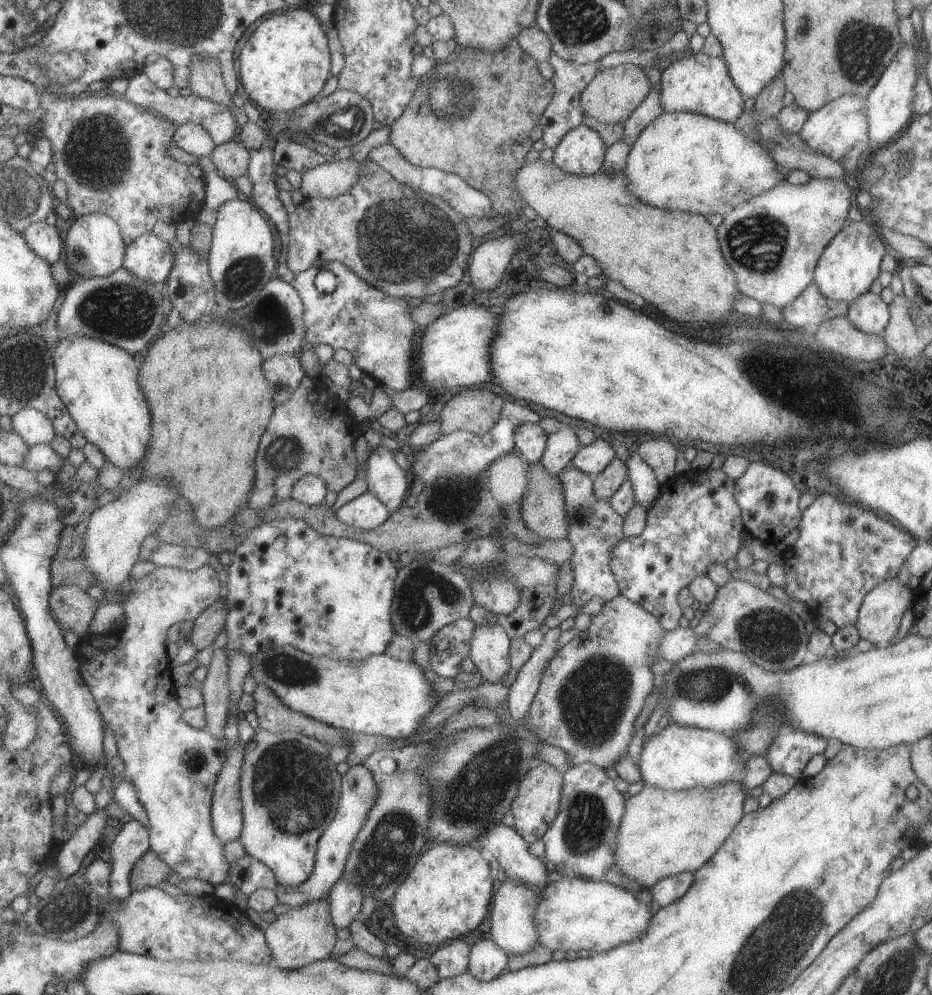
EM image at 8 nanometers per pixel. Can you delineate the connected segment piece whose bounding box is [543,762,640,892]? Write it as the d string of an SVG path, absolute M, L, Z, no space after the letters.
M590 762L567 771L560 817L543 839L547 845L547 861L566 877L608 882L638 892L640 885L622 876L615 865L616 836L625 816L624 796L616 790L614 779L610 780L609 775Z

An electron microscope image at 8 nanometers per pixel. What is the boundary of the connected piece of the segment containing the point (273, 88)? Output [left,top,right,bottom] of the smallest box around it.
[241,8,332,115]

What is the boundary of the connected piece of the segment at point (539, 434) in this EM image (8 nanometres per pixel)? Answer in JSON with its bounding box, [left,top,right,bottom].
[516,423,550,464]

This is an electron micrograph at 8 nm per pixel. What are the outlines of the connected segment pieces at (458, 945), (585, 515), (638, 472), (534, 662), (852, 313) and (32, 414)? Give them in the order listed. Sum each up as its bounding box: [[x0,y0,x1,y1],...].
[[431,940,473,978],[562,465,624,607],[626,451,660,511],[511,628,562,721],[847,291,890,336],[12,408,59,447]]

